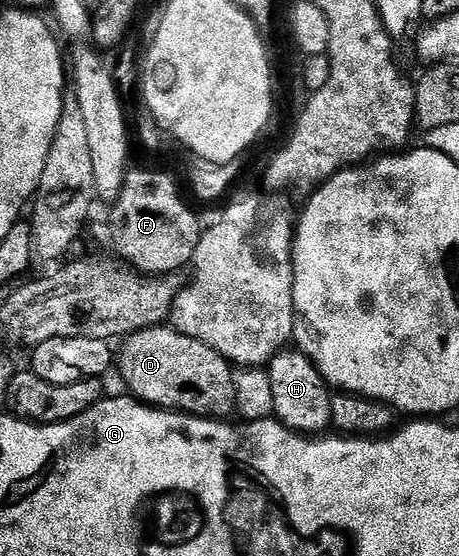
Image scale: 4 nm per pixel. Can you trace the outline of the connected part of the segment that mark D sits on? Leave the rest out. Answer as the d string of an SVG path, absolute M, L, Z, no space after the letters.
M164 324L145 328L122 339L117 350L117 374L123 377L130 397L161 410L193 414L197 418L227 420L235 414L235 370L230 362L213 352L209 344L193 340Z

